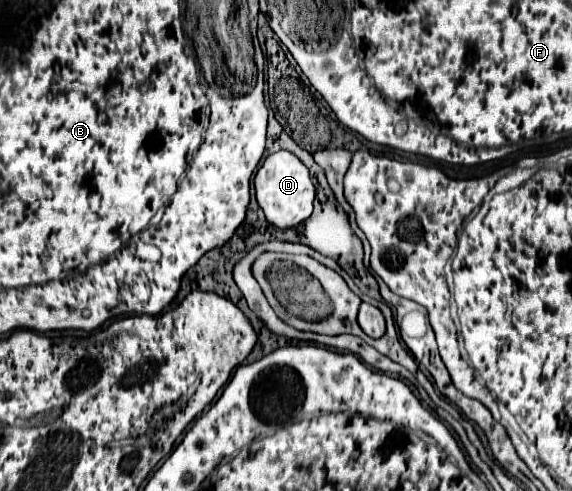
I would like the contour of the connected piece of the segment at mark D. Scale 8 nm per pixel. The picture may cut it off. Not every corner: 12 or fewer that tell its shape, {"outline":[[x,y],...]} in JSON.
{"outline":[[288,150],[254,176],[258,206],[276,228],[312,214],[308,168]]}

